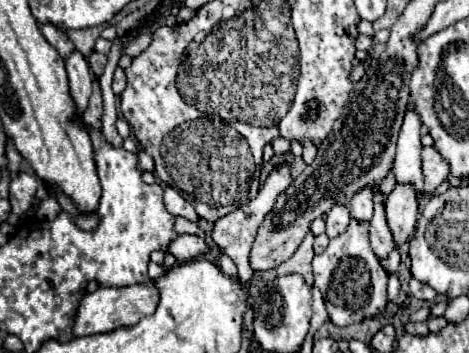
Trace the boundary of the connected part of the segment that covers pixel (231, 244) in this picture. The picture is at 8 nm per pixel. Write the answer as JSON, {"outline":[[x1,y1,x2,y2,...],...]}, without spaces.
{"outline":[[289,162,279,164,277,168,273,168,273,172,267,176,265,184,261,186,259,194,257,194,247,206,237,208,235,212,219,218,219,220,213,224,211,232,209,232,209,236,213,238,213,242,235,262,235,266,237,266,237,270,239,270,239,276,241,276,245,282,251,282,251,278,253,278,253,274,255,274,255,272,251,270,251,266,249,266,249,252,251,252,253,240,255,240,255,236,257,236,257,228,261,226,263,218,271,212,277,196,279,196,283,190,287,190,287,186,293,182,293,176,291,176,291,174,293,174,293,164,289,164]]}

